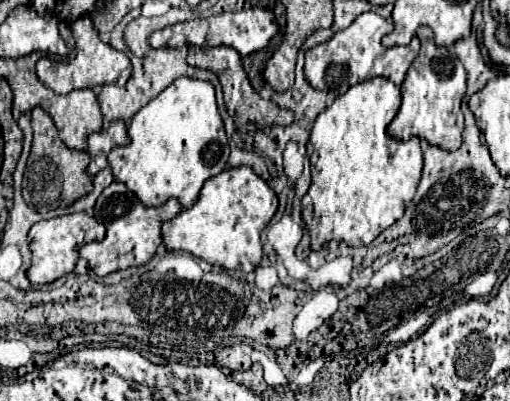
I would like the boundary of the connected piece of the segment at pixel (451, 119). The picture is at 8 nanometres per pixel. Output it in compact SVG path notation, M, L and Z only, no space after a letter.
M419 27L417 37L421 41L419 57L407 71L407 77L401 85L401 109L387 127L387 133L393 139L419 137L437 145L445 151L455 151L461 145L463 133L463 113L461 103L465 95L465 69L463 63L451 55L445 47L437 47L433 41L433 31L429 27Z

